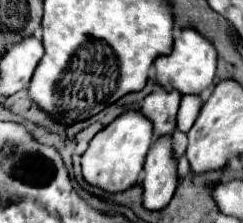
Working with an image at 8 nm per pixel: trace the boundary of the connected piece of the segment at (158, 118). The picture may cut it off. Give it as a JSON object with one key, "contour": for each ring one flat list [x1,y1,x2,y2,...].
{"contour":[[157,86,157,90,151,92,143,100,141,114,151,120,155,136,171,136,173,134,179,102,181,102,181,96,177,96,177,92,165,92,165,90,161,90,161,86]]}

